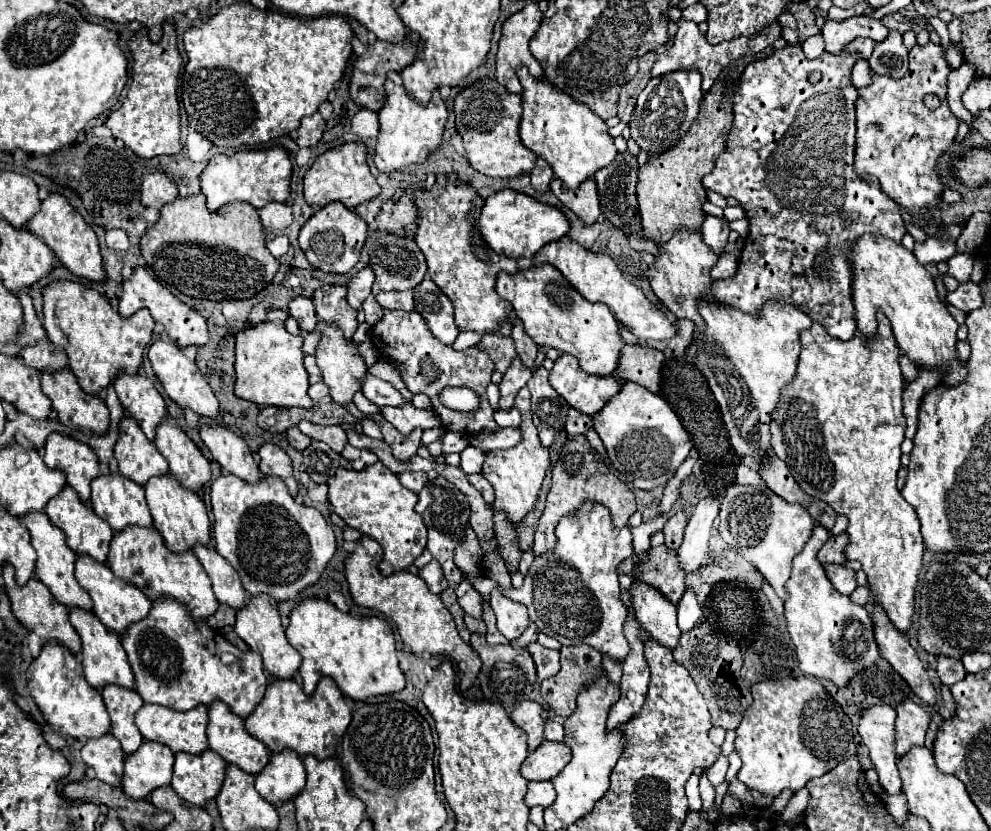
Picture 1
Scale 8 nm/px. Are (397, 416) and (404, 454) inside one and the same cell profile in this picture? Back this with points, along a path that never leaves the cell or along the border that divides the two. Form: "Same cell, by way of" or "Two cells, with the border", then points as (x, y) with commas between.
Two cells, with the border (384, 420), (387, 420), (403, 435), (408, 435), (416, 428), (423, 430)

